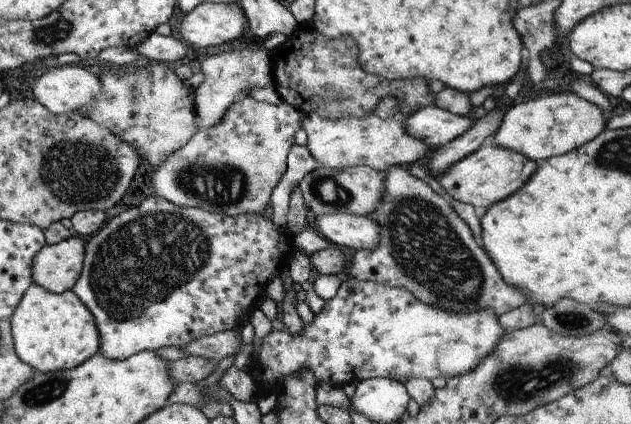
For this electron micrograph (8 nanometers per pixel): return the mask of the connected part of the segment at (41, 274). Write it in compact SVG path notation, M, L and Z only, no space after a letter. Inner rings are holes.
M71 235L56 244L45 244L32 263L34 283L60 294L71 290L82 272L85 240Z

